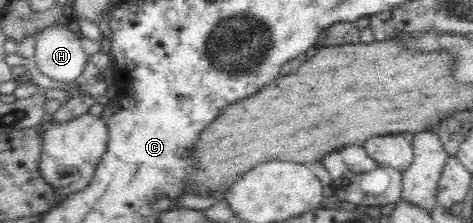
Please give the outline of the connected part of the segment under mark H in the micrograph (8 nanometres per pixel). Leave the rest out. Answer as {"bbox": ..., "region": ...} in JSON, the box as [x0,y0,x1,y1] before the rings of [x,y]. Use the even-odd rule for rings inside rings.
{"bbox":[33,21,89,82],"region":[[[63,21],[42,28],[33,37],[36,68],[55,81],[75,82],[89,58],[80,39]]]}

